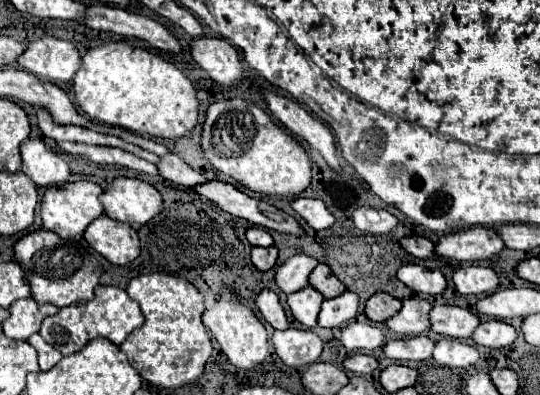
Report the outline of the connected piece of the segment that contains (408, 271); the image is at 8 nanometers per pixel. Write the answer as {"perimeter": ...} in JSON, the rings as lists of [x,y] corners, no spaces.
{"perimeter":[[[402,265],[398,269],[398,279],[408,285],[410,289],[414,289],[416,293],[426,293],[426,295],[438,295],[446,289],[446,277],[440,269],[426,269],[422,265]]]}

